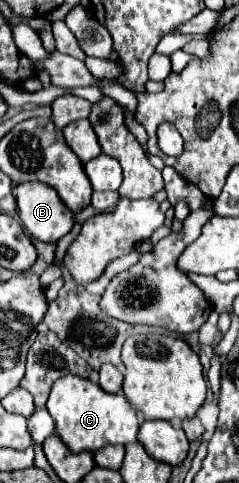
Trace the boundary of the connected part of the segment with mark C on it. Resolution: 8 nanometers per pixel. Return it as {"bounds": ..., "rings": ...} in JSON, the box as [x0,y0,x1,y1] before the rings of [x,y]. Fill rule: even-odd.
{"bounds":[48,376,138,452],"rings":[[[62,376],[52,384],[48,412],[56,422],[56,434],[72,450],[96,452],[106,444],[130,444],[138,434],[138,418],[124,394],[108,394],[88,378]]]}

